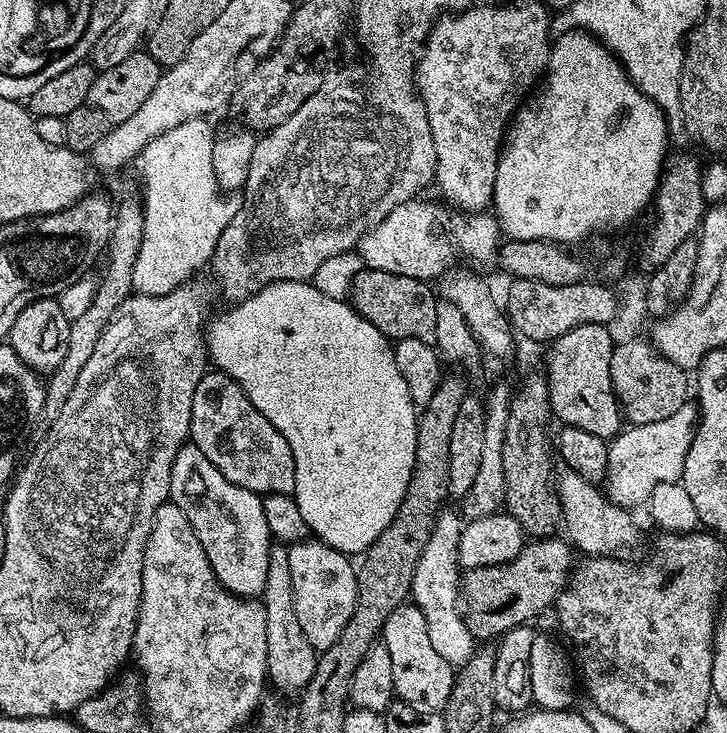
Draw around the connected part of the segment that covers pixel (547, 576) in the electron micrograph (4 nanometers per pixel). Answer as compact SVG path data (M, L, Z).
M540 538L529 543L514 558L506 564L486 566L485 568L470 568L462 576L462 608L464 620L473 638L480 642L492 642L509 632L512 628L527 625L528 620L540 616L544 611L551 609L559 600L564 589L568 587L574 571L572 555L574 549L567 539Z

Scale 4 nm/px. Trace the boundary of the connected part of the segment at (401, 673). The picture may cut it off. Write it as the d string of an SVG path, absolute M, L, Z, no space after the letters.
M411 602L398 605L394 614L386 618L382 643L386 650L390 650L396 696L423 712L443 713L450 698L454 668L446 662L446 658L435 652L434 645L430 643L430 633L426 630L426 618L422 610Z

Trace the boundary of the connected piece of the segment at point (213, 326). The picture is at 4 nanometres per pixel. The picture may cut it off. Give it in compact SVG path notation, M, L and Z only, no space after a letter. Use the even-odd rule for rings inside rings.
M303 280L268 284L245 300L233 303L229 308L232 309L222 313L217 320L215 317L206 328L208 359L211 367L234 378L234 382L242 386L246 398L250 398L250 402L267 418L270 426L274 426L274 430L278 430L278 434L282 434L282 438L290 442L296 475L294 497L302 518L308 524L308 532L339 552L345 554L367 552L369 546L386 530L386 526L390 526L394 514L398 514L398 506L402 506L402 498L406 494L414 470L418 406L410 398L410 390L406 390L406 378L402 378L398 370L398 362L394 362L393 341L382 335L374 326L370 326L370 322L366 322L366 318L358 315L351 303L326 298L326 294L322 294L322 290L318 290L315 284Z

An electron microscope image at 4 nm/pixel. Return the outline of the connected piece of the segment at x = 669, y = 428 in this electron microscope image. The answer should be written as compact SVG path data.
M685 402L662 422L646 422L625 427L616 433L608 444L607 499L619 508L635 509L635 504L647 505L652 491L660 483L679 485L684 474L686 454L696 433L698 408L695 403Z

